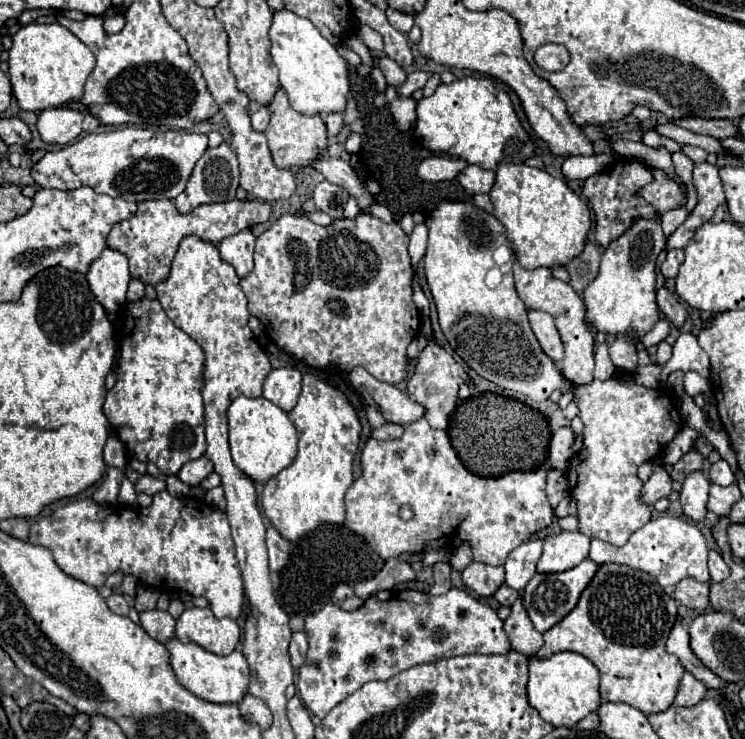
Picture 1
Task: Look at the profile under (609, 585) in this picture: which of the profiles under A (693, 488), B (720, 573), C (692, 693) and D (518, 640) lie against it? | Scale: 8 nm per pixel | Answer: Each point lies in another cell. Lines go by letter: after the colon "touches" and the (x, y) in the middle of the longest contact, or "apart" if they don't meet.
A: apart
B: apart
C: touches (678, 688)
D: touches (541, 646)

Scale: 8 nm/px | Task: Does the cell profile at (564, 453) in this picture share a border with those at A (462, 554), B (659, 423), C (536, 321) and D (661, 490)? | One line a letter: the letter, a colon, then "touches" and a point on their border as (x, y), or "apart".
A: apart
B: touches (569, 462)
C: apart
D: apart

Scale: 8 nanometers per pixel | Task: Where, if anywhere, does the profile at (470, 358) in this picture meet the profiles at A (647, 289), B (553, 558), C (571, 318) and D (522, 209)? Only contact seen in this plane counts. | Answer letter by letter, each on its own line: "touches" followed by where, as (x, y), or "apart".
A: apart
B: apart
C: touches (516, 289)
D: touches (504, 230)

